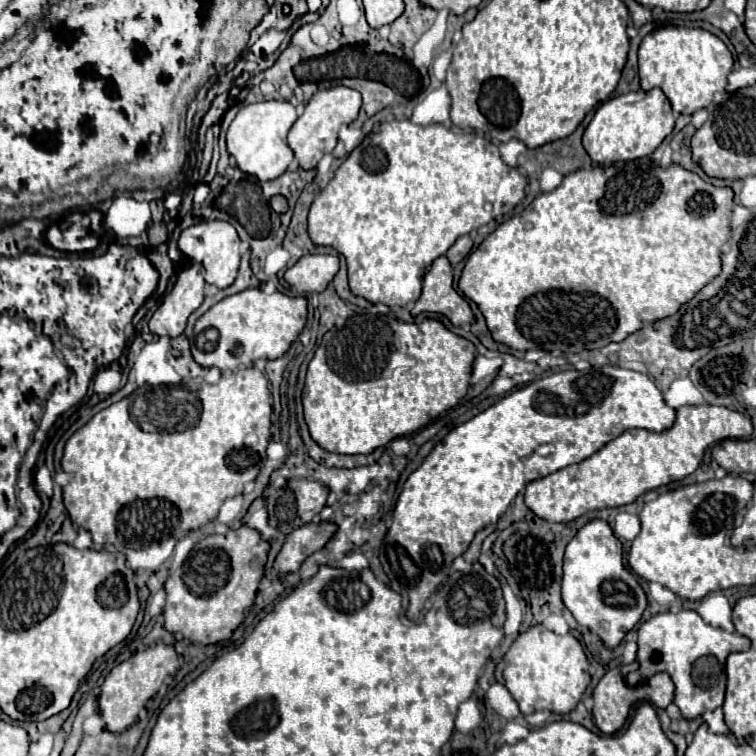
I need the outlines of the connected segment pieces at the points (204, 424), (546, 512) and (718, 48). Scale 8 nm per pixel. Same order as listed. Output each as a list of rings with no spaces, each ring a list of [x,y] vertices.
[[[212,367],[204,379],[207,383],[205,381],[197,381],[197,383],[195,381],[189,381],[189,383],[181,381],[177,385],[155,385],[155,387],[143,385],[143,387],[135,389],[129,397],[99,411],[89,423],[85,423],[79,431],[75,431],[73,437],[67,441],[61,465],[63,465],[63,471],[73,475],[73,481],[67,487],[63,487],[65,507],[71,515],[71,519],[79,527],[91,531],[93,543],[97,547],[101,547],[103,543],[111,543],[111,545],[121,547],[121,549],[125,549],[125,547],[141,549],[141,547],[149,547],[153,543],[161,543],[165,539],[171,539],[175,543],[181,539],[181,531],[197,529],[197,527],[209,523],[211,519],[215,519],[223,501],[243,493],[245,483],[255,479],[255,475],[259,473],[259,465],[265,459],[265,449],[267,449],[269,435],[271,435],[271,393],[267,389],[265,375],[255,367],[247,367],[247,369],[233,371],[225,377],[218,368]]]
[[[683,405],[677,409],[677,421],[671,429],[653,433],[647,429],[629,429],[603,449],[543,479],[531,481],[525,489],[525,505],[541,519],[551,523],[573,521],[587,511],[605,507],[623,507],[633,503],[643,491],[657,489],[671,481],[691,475],[708,448],[724,439],[741,439],[753,433],[751,419],[717,405]]]
[[[661,27],[643,37],[639,47],[639,79],[641,89],[663,89],[673,105],[673,111],[691,115],[707,107],[717,91],[727,85],[727,75],[733,69],[733,55],[729,47],[705,29],[687,27]]]

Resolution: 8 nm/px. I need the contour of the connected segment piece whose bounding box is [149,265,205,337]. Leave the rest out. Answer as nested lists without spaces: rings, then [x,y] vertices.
[[[191,265],[177,275],[173,289],[165,295],[161,307],[153,313],[149,329],[155,335],[179,337],[185,329],[187,317],[203,303],[205,279],[199,265]]]

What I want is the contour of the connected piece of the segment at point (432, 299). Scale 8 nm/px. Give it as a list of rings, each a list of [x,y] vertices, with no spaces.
[[[447,257],[433,261],[429,273],[423,279],[423,293],[411,313],[419,315],[425,311],[445,315],[457,327],[473,319],[469,303],[453,289],[453,269]]]

